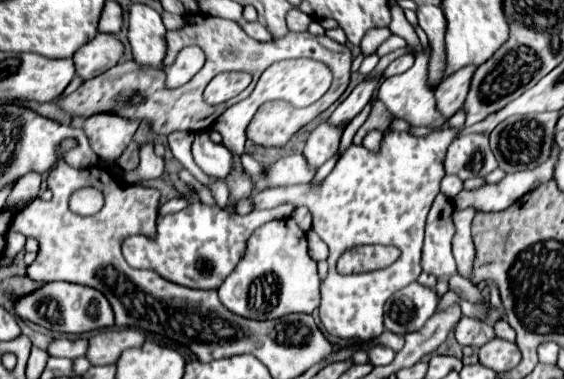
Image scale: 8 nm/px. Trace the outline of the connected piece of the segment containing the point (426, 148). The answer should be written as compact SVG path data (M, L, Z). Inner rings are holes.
M444 125L444 129L434 131L426 137L414 137L410 133L398 133L390 131L380 141L380 151L368 151L364 145L350 145L344 155L338 159L336 167L330 171L330 175L322 183L306 183L306 185L290 185L290 187L270 187L256 191L252 195L256 209L272 209L284 203L292 203L294 207L308 207L314 221L316 221L316 233L320 239L330 247L328 255L328 277L320 285L320 321L326 329L326 333L338 341L366 341L372 337L378 337L384 331L382 325L382 307L386 299L406 287L408 283L414 283L420 275L420 257L422 257L422 241L424 241L424 223L428 209L434 201L434 197L440 193L440 181L446 175L444 173L444 157L448 145L456 139L460 129ZM354 245L394 245L400 249L400 257L394 261L394 265L378 271L368 271L362 275L338 275L336 273L336 261L338 257L354 247Z

